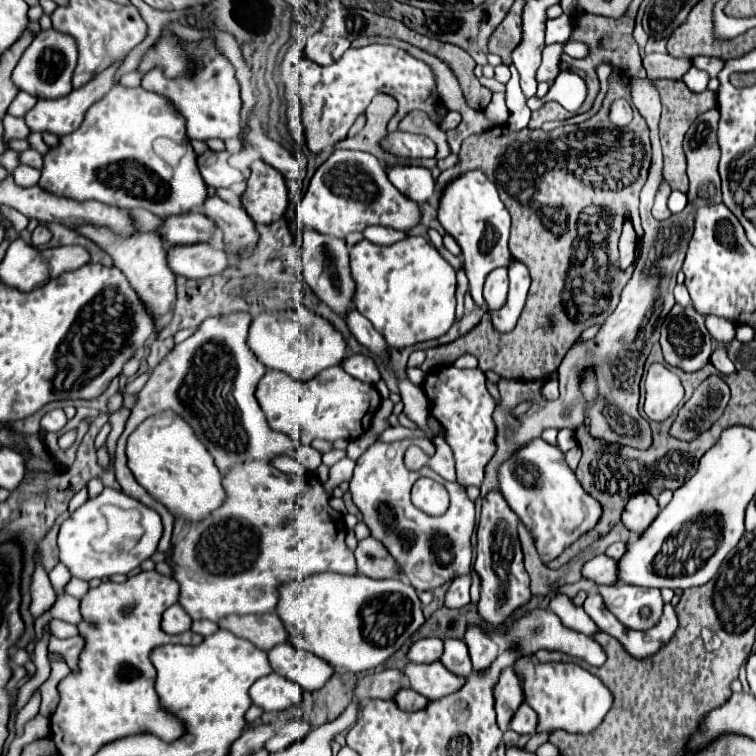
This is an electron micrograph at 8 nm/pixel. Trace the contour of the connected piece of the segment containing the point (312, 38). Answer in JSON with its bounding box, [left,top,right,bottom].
[302,31,350,65]

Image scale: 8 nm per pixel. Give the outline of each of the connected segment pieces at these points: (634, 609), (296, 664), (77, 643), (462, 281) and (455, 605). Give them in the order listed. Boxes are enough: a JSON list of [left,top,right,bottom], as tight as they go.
[[600,585,664,629],[268,643,334,691],[44,623,84,671],[455,269,468,321],[444,575,470,609]]

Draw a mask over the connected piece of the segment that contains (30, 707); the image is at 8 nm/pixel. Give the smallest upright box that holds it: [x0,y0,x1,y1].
[16,689,41,737]

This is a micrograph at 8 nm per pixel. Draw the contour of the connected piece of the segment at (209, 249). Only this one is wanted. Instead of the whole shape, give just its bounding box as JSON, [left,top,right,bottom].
[166,243,228,279]

